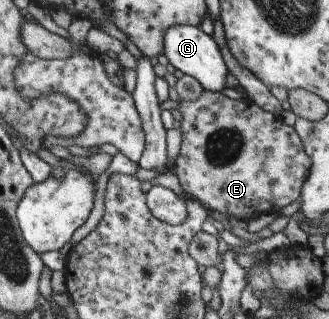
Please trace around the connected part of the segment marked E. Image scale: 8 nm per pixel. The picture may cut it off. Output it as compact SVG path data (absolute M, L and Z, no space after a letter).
M203 91L203 94L194 101L182 101L179 104L179 112L181 112L181 123L178 124L181 128L182 143L180 146L179 156L176 160L176 164L173 172L179 177L180 185L185 192L188 192L191 197L200 201L209 211L215 210L215 212L221 212L229 216L235 216L237 218L251 220L254 217L259 217L261 214L275 213L282 210L285 206L288 206L292 202L295 202L297 198L301 196L301 187L308 177L311 168L311 158L307 152L305 152L303 142L297 134L294 126L287 125L281 119L281 116L271 114L267 110L263 110L260 106L246 97L241 99L230 99L223 95L221 92Z

